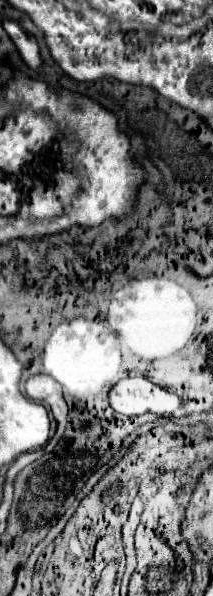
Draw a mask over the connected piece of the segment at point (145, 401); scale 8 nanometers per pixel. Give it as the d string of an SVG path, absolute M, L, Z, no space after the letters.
M124 378L110 392L108 400L112 410L124 416L140 416L146 412L158 416L172 416L180 406L182 398L166 392L146 378Z

